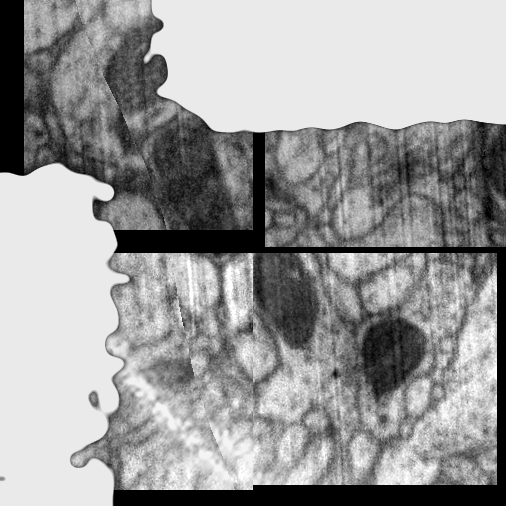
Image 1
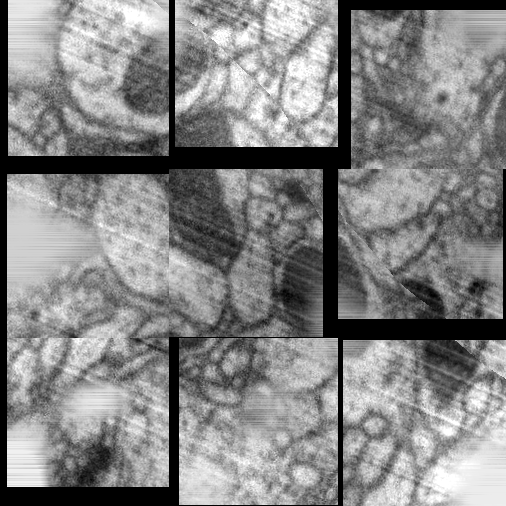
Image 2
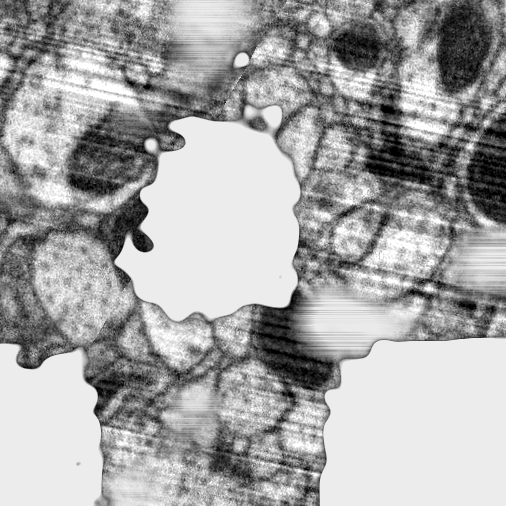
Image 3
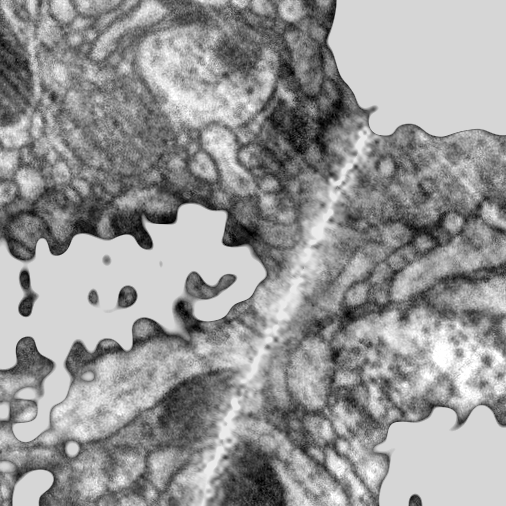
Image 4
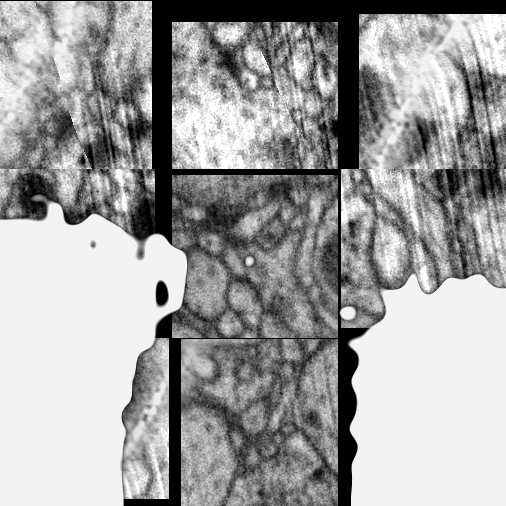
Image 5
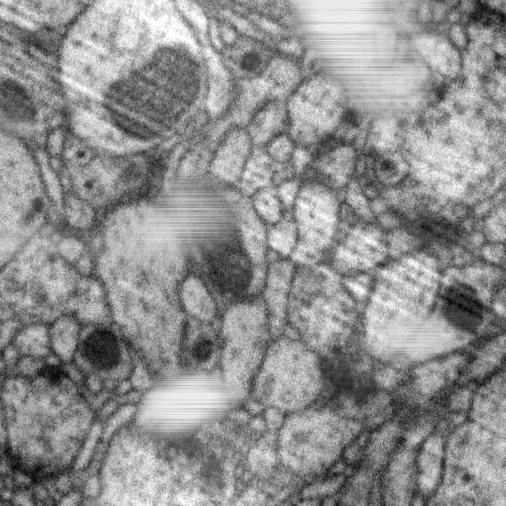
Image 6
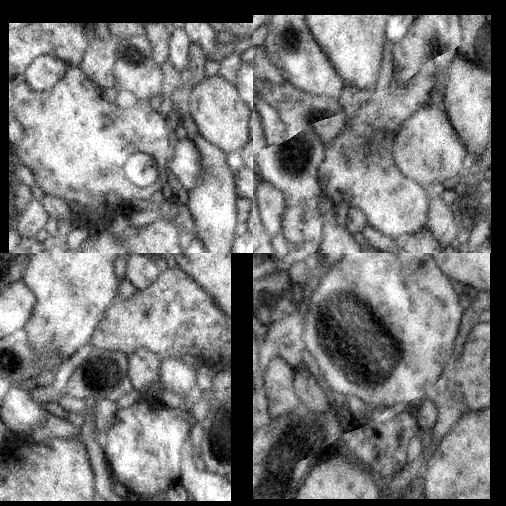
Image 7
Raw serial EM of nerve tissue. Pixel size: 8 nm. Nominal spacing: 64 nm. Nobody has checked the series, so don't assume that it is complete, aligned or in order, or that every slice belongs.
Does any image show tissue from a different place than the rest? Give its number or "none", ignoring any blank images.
4

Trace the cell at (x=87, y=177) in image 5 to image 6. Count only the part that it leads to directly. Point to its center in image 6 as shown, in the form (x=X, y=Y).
(x=33, y=341)

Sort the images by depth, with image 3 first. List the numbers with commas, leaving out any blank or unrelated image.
3, 2, 1, 7, 6, 5

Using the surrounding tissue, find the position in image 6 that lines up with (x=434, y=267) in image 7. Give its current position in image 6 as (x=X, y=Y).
(x=86, y=13)

